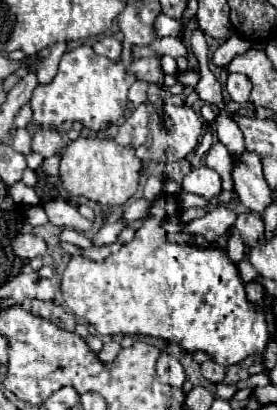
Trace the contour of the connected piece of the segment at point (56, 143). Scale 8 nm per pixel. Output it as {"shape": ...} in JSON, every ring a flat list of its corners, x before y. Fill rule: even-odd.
{"shape":[[36,127,32,135,32,151,40,153,42,157,50,157,60,153,64,147,62,135,54,127]]}

